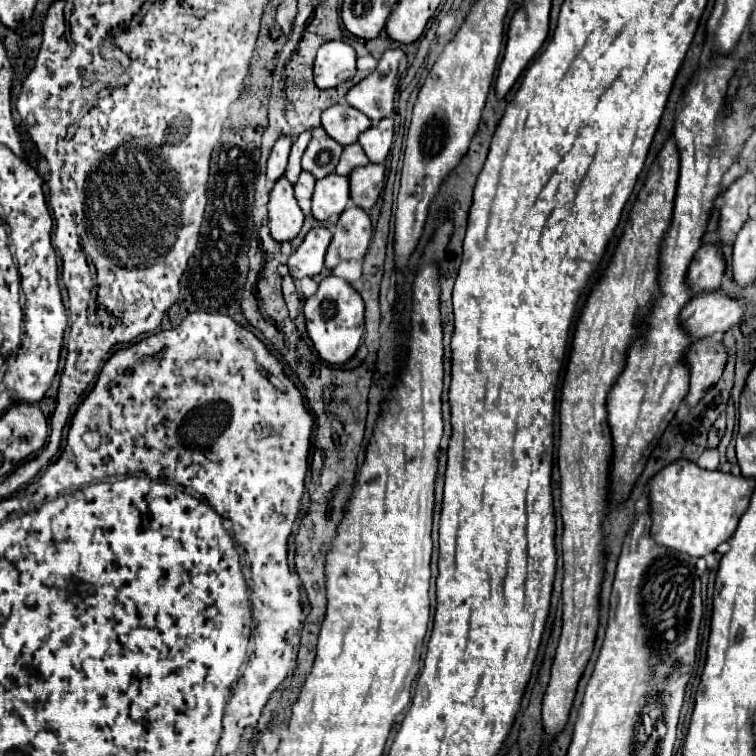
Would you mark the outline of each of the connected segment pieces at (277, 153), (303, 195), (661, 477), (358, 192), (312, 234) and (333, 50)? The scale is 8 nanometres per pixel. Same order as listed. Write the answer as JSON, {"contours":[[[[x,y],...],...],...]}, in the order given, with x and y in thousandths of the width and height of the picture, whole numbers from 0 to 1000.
{"contours":[[[[373,180],[373,183],[368,183],[368,188],[362,190],[360,204],[357,204],[357,209],[354,209],[354,228],[352,228],[357,243],[365,241],[365,238],[376,230],[386,188],[389,188],[389,183],[384,183],[384,180]]],[[[402,225],[402,228],[397,230],[397,235],[394,235],[394,241],[389,243],[392,262],[394,262],[394,265],[410,265],[410,262],[413,262],[413,254],[415,254],[415,243],[418,243],[418,238],[413,235],[413,230]]],[[[892,608],[857,638],[862,712],[881,725],[918,738],[944,730],[974,701],[979,683],[989,672],[997,635],[974,632],[966,624],[939,624],[913,608]]],[[[487,217],[468,222],[463,230],[463,262],[471,272],[489,278],[508,249],[508,220]]],[[[429,299],[413,302],[405,312],[397,328],[381,341],[381,354],[386,368],[402,368],[402,365],[418,365],[429,354],[429,336],[434,331],[434,323],[439,317],[439,307]]],[[[431,56],[415,82],[415,108],[421,116],[442,116],[471,98],[471,66],[458,56]]]]}

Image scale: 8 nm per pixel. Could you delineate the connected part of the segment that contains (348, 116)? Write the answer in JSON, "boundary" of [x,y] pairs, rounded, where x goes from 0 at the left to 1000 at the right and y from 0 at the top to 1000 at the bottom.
{"boundary":[[[442,138],[426,151],[426,167],[452,193],[474,188],[474,180],[492,167],[489,156],[460,138]]]}

